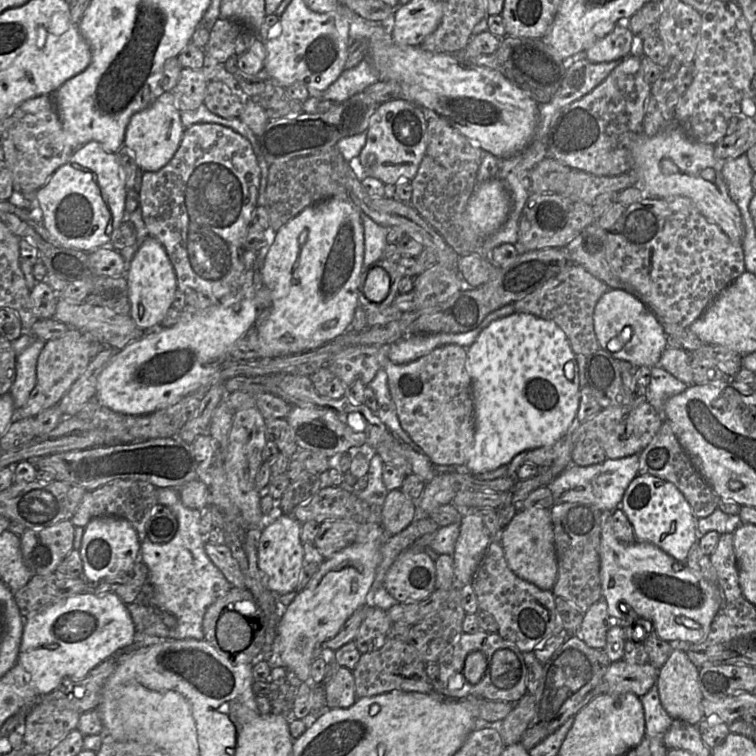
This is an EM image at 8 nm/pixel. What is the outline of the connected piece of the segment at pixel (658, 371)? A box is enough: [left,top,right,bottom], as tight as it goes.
[646,366,688,417]

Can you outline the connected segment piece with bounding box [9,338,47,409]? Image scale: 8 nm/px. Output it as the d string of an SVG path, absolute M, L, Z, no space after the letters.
M36 338L16 356L16 378L9 390L14 407L18 409L28 400L37 382L37 361L47 341Z

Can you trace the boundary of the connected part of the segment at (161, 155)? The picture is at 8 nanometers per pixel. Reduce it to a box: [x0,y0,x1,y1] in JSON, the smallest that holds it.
[124,91,184,172]

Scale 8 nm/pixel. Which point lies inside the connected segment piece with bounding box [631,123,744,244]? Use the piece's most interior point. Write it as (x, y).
(670, 164)

